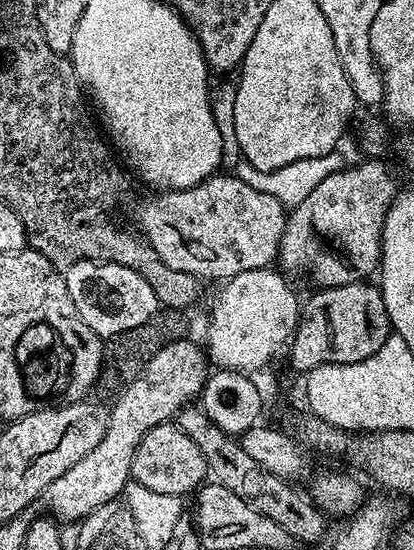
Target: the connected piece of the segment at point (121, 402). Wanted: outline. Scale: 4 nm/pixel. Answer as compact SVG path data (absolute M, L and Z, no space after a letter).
M183 338L164 346L164 350L160 350L160 354L156 354L152 358L152 362L148 362L148 366L144 366L141 378L133 380L127 388L118 393L113 401L114 408L109 409L110 425L104 438L100 438L100 446L96 446L96 450L88 450L88 454L84 458L80 458L80 462L76 462L76 466L72 466L72 470L64 470L64 474L60 474L60 478L56 478L56 482L49 484L40 497L40 504L51 508L55 512L53 515L59 521L81 522L87 516L91 516L100 506L119 499L125 493L126 485L131 483L132 458L136 454L136 446L141 442L142 436L148 434L148 430L152 430L156 426L173 421L183 408L201 397L208 377L206 366L208 367L207 353L201 347L198 349L190 338Z

